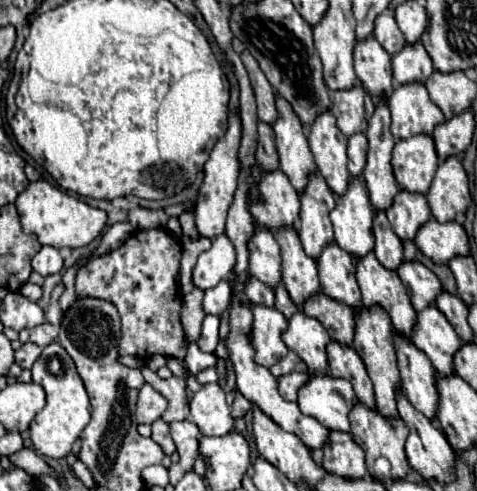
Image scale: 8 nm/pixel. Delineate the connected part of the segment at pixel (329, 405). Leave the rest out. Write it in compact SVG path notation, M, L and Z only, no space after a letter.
M312 376L298 392L298 406L302 414L316 418L332 432L350 432L350 408L354 408L356 394L348 380L334 380L332 376Z

